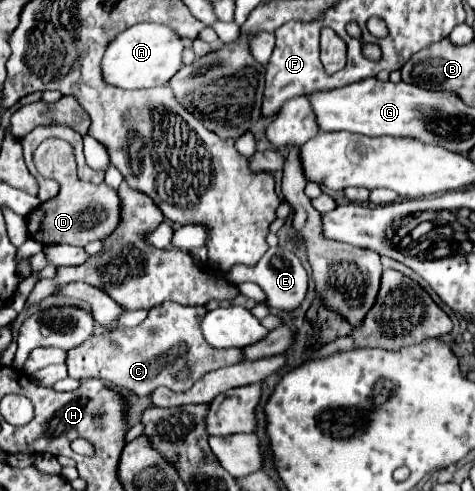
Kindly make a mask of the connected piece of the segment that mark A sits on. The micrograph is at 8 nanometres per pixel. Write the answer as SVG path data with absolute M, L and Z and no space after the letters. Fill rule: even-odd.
M138 23L122 31L106 49L102 59L102 77L106 83L120 89L160 87L182 67L182 39L170 27L158 23Z

